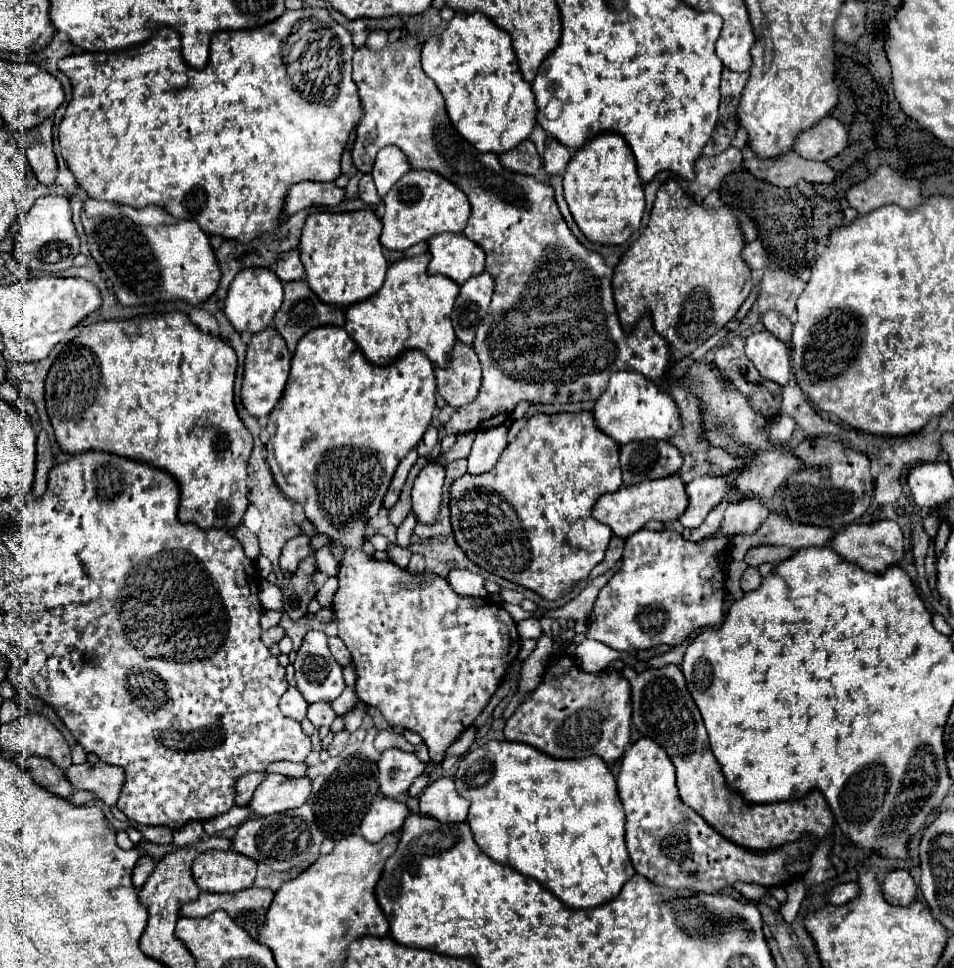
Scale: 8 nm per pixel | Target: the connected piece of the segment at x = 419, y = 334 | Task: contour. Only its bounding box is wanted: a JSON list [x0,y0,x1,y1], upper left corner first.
[344,252,460,366]

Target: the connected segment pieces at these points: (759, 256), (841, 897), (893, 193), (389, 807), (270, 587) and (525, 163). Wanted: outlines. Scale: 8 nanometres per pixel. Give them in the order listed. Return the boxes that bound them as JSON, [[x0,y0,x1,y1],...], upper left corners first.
[[742,240,768,270],[828,882,860,904],[846,166,922,214],[360,798,408,842],[260,578,282,612],[500,140,542,174]]

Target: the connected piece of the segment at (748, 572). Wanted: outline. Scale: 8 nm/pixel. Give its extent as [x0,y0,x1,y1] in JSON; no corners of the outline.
[740,568,762,592]

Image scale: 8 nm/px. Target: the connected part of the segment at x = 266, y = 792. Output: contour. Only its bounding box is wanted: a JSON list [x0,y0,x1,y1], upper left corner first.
[250,774,312,816]

